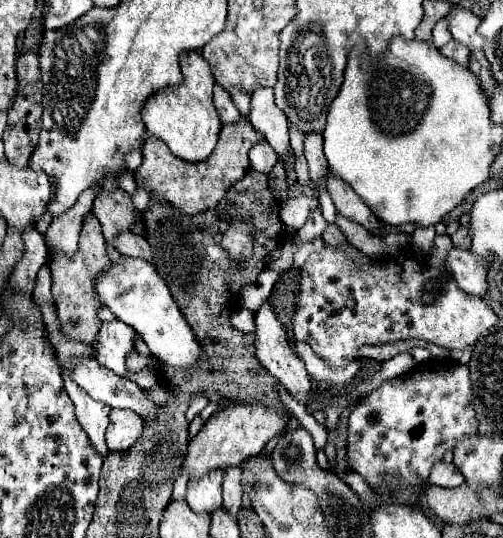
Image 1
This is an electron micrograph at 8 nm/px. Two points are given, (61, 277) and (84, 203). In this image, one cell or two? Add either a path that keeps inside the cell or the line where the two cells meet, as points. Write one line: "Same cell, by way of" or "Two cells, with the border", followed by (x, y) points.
Two cells, with the border (50, 248), (58, 249), (65, 255), (74, 255), (79, 246), (83, 221), (91, 213)

